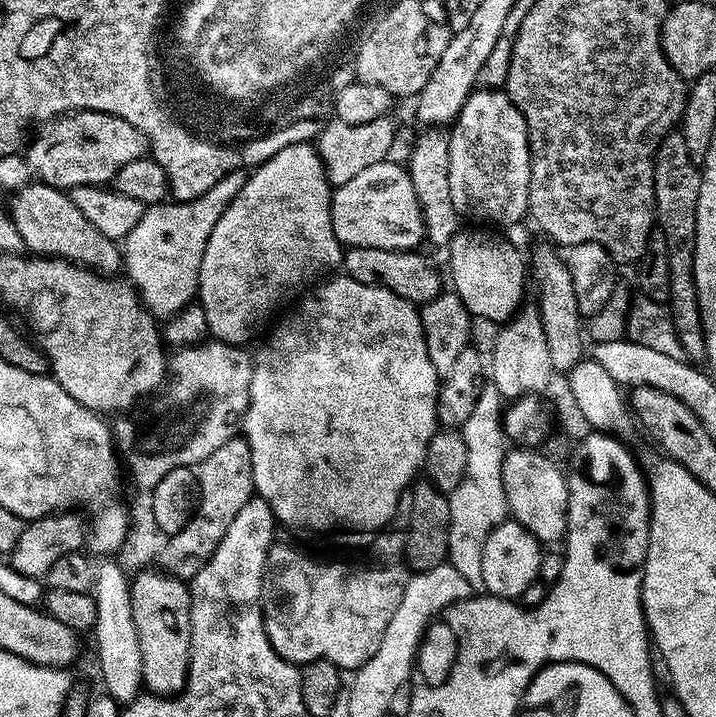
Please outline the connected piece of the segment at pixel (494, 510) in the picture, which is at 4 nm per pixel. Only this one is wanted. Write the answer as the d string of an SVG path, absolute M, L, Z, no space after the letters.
M481 402L474 406L470 418L466 418L462 429L466 442L466 474L458 487L449 493L451 506L451 524L456 520L492 520L497 527L505 521L508 503L505 500L505 488L502 486L502 462L506 451L506 433L502 423L502 408L496 404Z

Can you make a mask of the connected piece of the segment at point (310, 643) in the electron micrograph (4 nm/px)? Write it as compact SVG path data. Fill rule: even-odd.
M393 530L385 531L377 535L371 541L368 553L361 560L315 560L312 556L307 556L304 552L299 552L296 548L279 548L273 546L268 549L268 562L264 566L264 591L262 593L262 607L264 609L264 629L268 635L268 641L274 646L278 655L288 660L291 664L303 666L316 659L328 659L337 665L341 670L355 670L361 668L378 650L382 642L382 634L386 634L386 626L390 626L390 618L394 618L394 610L398 610L398 602L402 602L402 594L408 585L410 569L404 558L404 541L405 537L400 536Z

